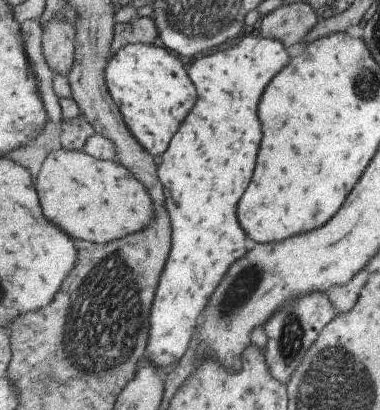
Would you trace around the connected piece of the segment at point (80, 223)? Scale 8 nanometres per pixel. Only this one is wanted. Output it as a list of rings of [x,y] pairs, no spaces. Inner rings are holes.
[[[62,147],[52,151],[45,159],[37,185],[47,217],[73,237],[85,241],[109,243],[143,231],[157,217],[153,197],[130,169],[117,160],[100,160],[85,150]]]

